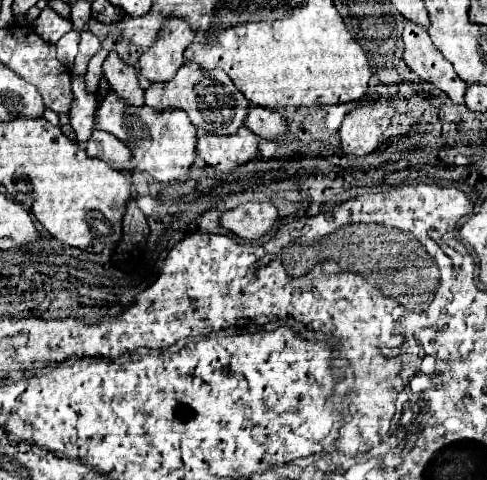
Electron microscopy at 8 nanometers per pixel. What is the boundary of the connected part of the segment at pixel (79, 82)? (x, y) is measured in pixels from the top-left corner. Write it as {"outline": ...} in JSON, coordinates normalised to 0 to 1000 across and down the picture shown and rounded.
{"outline":[[[146,156],[150,219],[142,231],[146,265],[154,269],[154,294],[175,298],[191,273],[191,235],[199,223],[199,198],[175,190],[175,156]]]}

